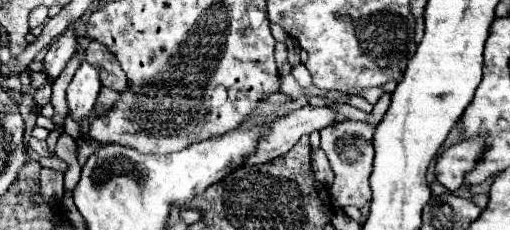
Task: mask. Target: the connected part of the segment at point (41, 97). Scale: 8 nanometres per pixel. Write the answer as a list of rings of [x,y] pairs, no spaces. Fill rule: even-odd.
[[[49,84],[41,86],[39,90],[35,90],[35,94],[33,94],[33,100],[35,100],[35,106],[37,106],[37,110],[41,110],[45,104],[49,104],[49,98],[51,98],[51,86],[49,86]]]

